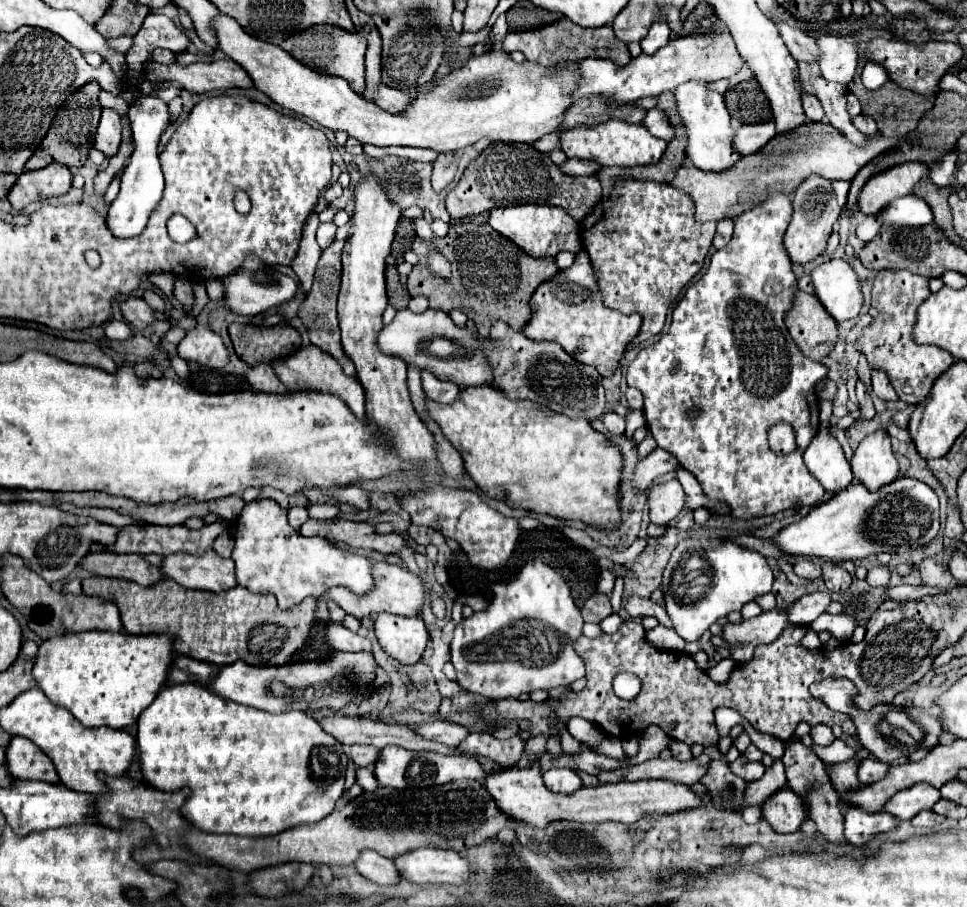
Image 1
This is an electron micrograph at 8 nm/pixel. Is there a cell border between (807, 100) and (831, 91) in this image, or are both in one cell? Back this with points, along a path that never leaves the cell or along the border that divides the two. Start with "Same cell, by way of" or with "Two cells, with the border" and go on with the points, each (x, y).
Two cells, with the border (812, 94), (816, 96), (816, 98), (818, 98), (818, 100), (821, 102), (822, 108), (825, 112), (825, 120)

